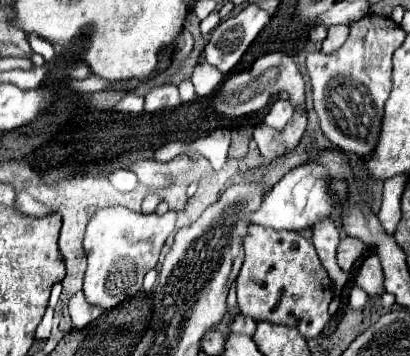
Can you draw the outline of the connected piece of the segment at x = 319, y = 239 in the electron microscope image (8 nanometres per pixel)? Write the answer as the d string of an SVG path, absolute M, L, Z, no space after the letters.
M323 220L313 228L313 246L321 258L323 268L327 270L333 286L343 290L347 282L347 272L337 266L337 246L339 246L339 232L331 220Z

